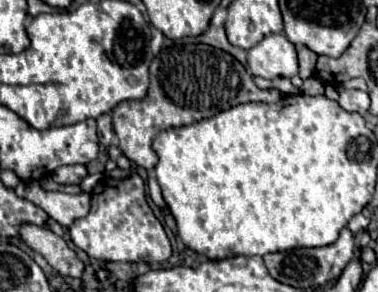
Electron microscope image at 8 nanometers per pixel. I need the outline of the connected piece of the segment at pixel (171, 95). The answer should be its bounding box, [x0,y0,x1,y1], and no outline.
[113,43,281,171]

